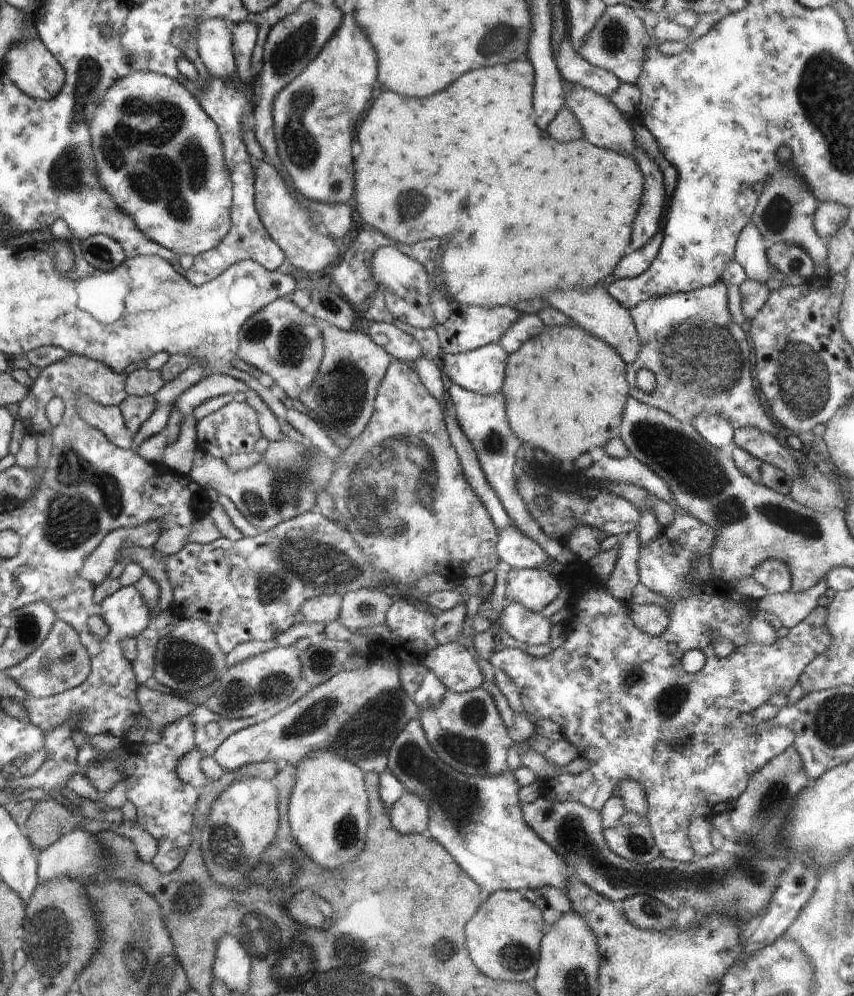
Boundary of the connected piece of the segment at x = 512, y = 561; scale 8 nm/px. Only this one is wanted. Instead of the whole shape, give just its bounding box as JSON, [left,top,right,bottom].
[494,506,831,863]

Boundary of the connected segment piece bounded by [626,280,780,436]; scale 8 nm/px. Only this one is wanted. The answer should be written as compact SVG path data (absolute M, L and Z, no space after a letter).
M720 280L712 286L692 292L649 298L629 309L641 342L638 358L626 367L629 396L666 411L680 422L693 424L700 413L718 411L735 429L751 426L775 436L780 427L771 415L766 414L760 398L756 395L750 371L754 368L754 348L748 346L741 328L735 328L735 322L727 307L727 287Z

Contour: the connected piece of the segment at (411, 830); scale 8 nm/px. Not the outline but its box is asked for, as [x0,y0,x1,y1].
[391,792,428,835]

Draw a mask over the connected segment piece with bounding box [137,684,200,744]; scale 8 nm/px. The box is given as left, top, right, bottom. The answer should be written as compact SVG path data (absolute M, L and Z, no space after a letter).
M145 684L138 687L137 699L143 716L151 722L151 727L143 734L144 744L156 744L160 738L160 728L189 715L200 706L192 701L153 691Z

